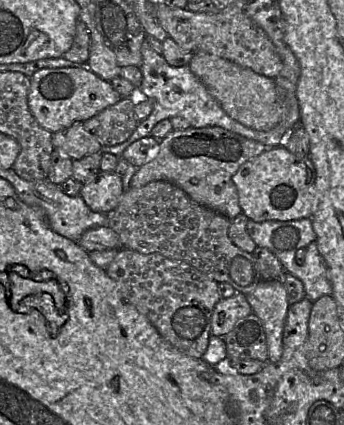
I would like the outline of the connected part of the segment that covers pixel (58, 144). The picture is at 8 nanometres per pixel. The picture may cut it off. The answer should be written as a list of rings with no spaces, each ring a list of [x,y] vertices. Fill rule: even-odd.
[[[74,123],[66,129],[53,133],[53,145],[72,160],[100,152],[103,146],[83,123]]]

